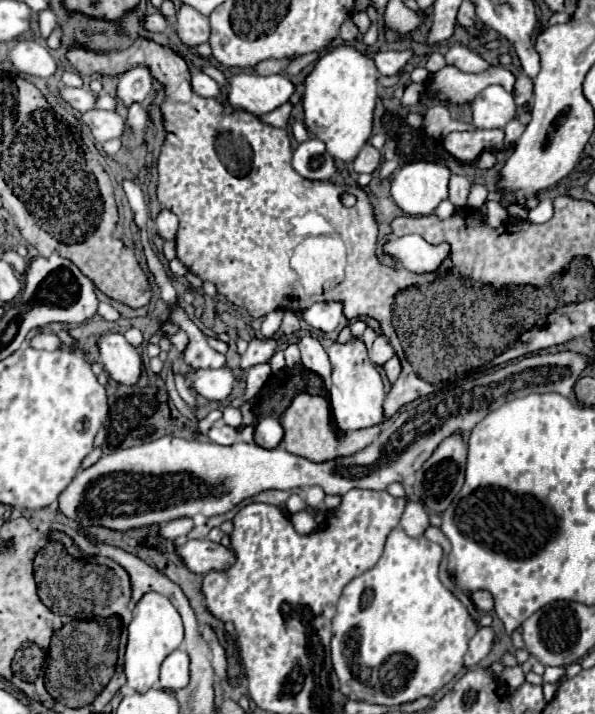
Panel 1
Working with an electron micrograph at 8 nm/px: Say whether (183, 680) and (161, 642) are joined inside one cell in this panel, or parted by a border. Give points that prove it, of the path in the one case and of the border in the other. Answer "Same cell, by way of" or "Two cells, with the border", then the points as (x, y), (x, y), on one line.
Two cells, with the border (158, 686), (160, 667), (163, 663), (163, 660), (169, 654), (171, 654), (171, 652), (174, 652), (175, 650), (181, 648)

